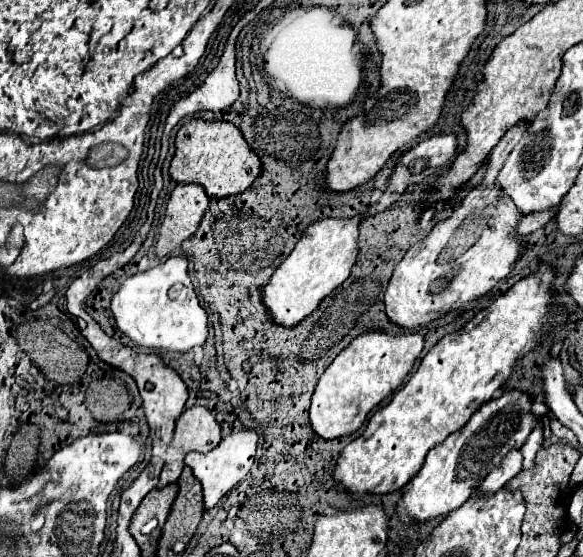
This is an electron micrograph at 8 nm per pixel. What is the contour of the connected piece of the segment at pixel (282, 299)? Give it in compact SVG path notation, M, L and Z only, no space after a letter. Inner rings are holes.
M323 217L313 221L305 231L303 237L295 243L295 249L287 255L287 259L275 269L269 281L261 287L261 303L267 309L267 317L271 323L281 327L295 327L307 315L311 315L319 303L339 287L351 273L355 265L359 247L357 247L357 221L353 219L333 219Z

